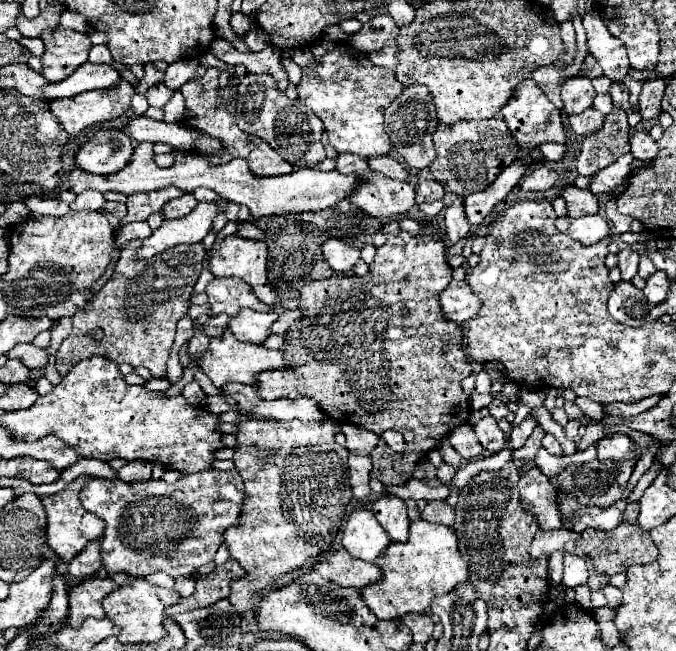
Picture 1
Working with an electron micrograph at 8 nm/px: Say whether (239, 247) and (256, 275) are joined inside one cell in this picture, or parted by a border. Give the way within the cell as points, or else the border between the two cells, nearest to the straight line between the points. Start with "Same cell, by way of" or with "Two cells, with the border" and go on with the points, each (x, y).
Same cell, by way of (244, 262)

